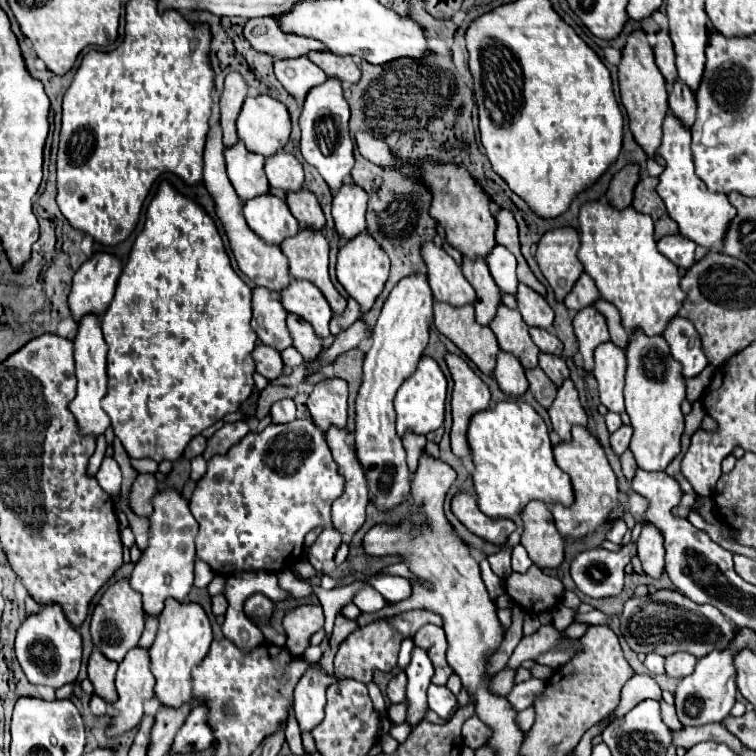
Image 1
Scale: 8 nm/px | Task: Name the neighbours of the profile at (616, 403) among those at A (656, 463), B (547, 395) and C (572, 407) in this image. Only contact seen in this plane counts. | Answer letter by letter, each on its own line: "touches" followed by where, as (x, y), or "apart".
A: touches (624, 380)
B: apart
C: apart

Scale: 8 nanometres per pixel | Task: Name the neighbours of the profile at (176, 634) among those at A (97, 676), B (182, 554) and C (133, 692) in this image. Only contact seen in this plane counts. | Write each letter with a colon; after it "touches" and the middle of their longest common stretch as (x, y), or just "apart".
A: apart
B: touches (171, 601)
C: touches (151, 672)

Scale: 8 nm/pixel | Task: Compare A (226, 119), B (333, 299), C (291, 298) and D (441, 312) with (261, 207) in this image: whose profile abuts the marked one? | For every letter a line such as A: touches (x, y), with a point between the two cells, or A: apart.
A: apart
B: touches (289, 236)
C: apart
D: apart

